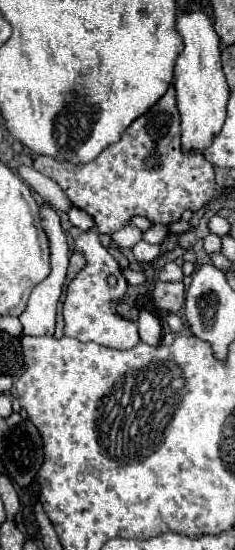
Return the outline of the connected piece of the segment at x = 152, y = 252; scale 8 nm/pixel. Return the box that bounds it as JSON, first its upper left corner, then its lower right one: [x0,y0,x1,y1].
[133,241,159,263]

